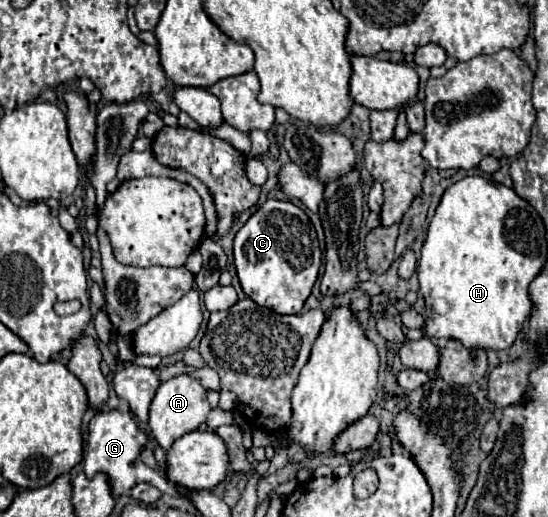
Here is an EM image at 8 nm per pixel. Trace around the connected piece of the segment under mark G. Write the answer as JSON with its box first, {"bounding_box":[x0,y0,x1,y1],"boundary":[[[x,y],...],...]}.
{"bounding_box":[83,411,185,499],"boundary":[[[97,411],[95,417],[89,423],[89,447],[87,455],[83,459],[83,471],[87,477],[95,477],[97,473],[107,473],[107,481],[111,481],[111,495],[117,499],[137,483],[151,483],[155,485],[161,493],[167,493],[171,497],[185,497],[177,487],[173,487],[161,471],[155,471],[147,467],[145,463],[139,461],[141,449],[147,445],[149,435],[145,429],[139,427],[137,419],[131,413],[121,413],[121,411]]]}

